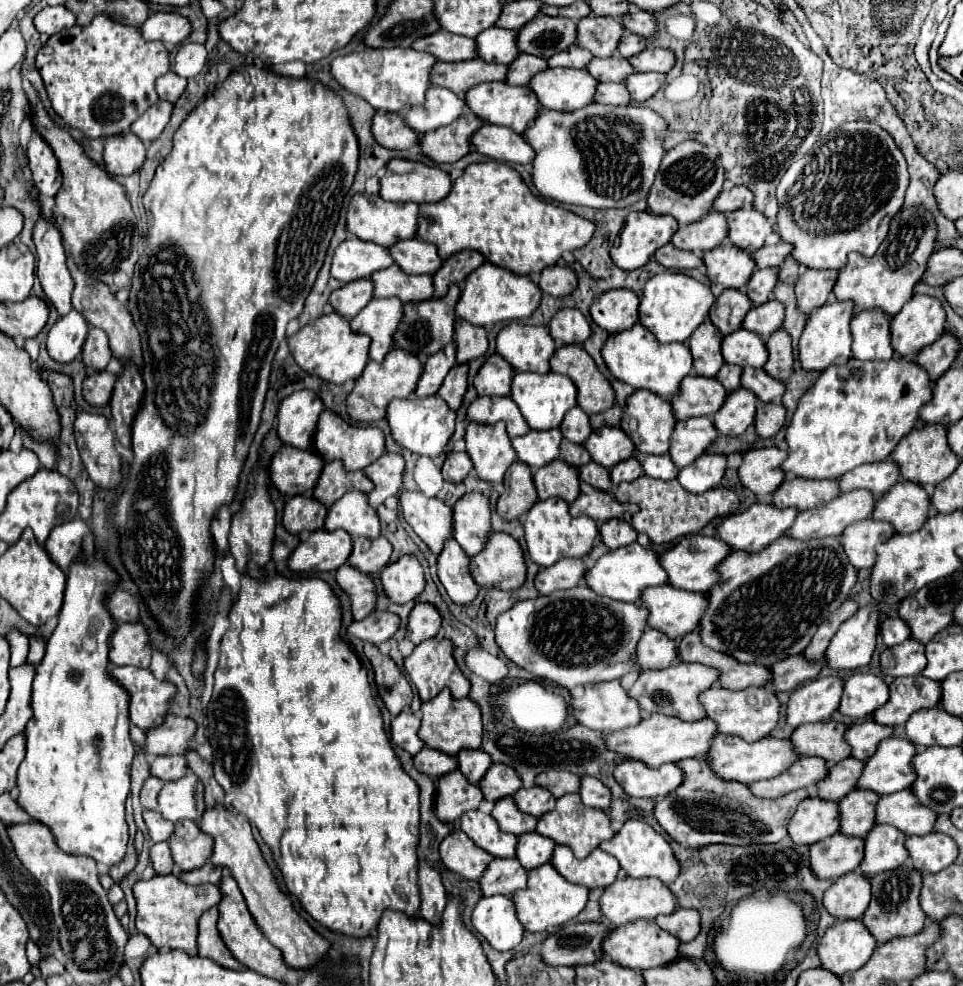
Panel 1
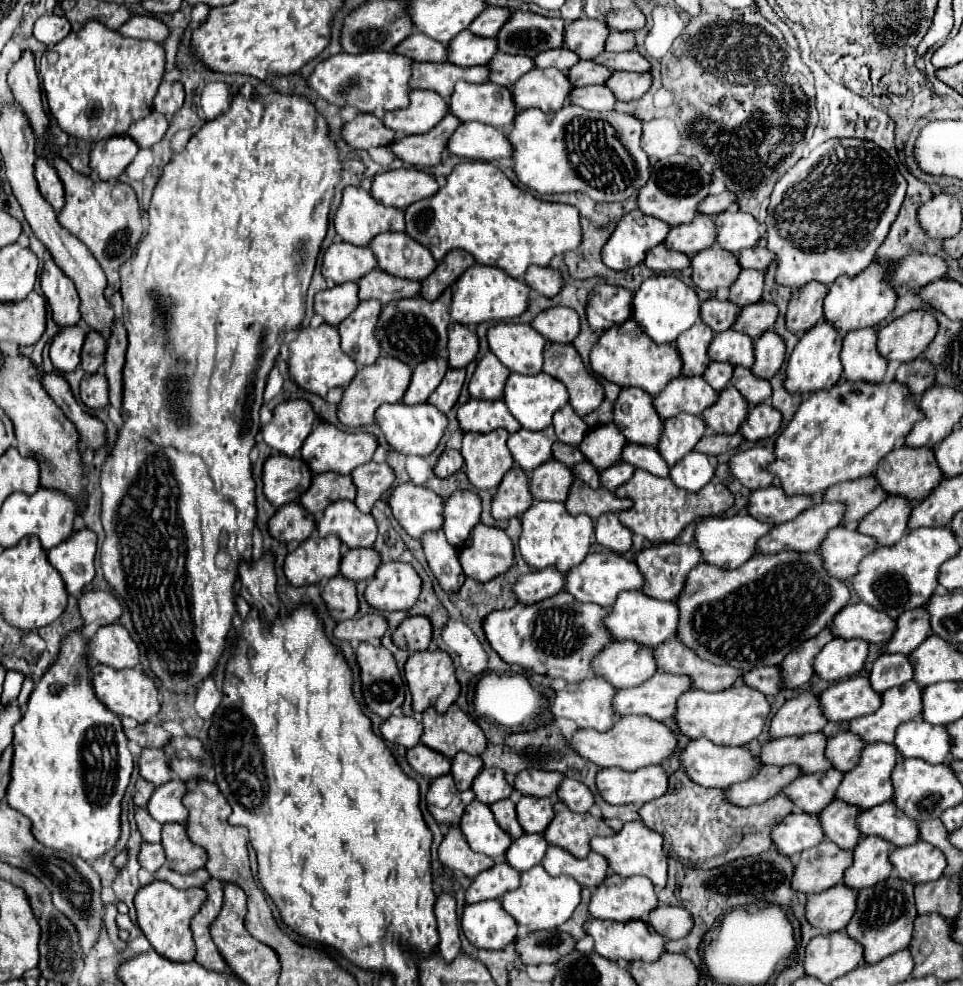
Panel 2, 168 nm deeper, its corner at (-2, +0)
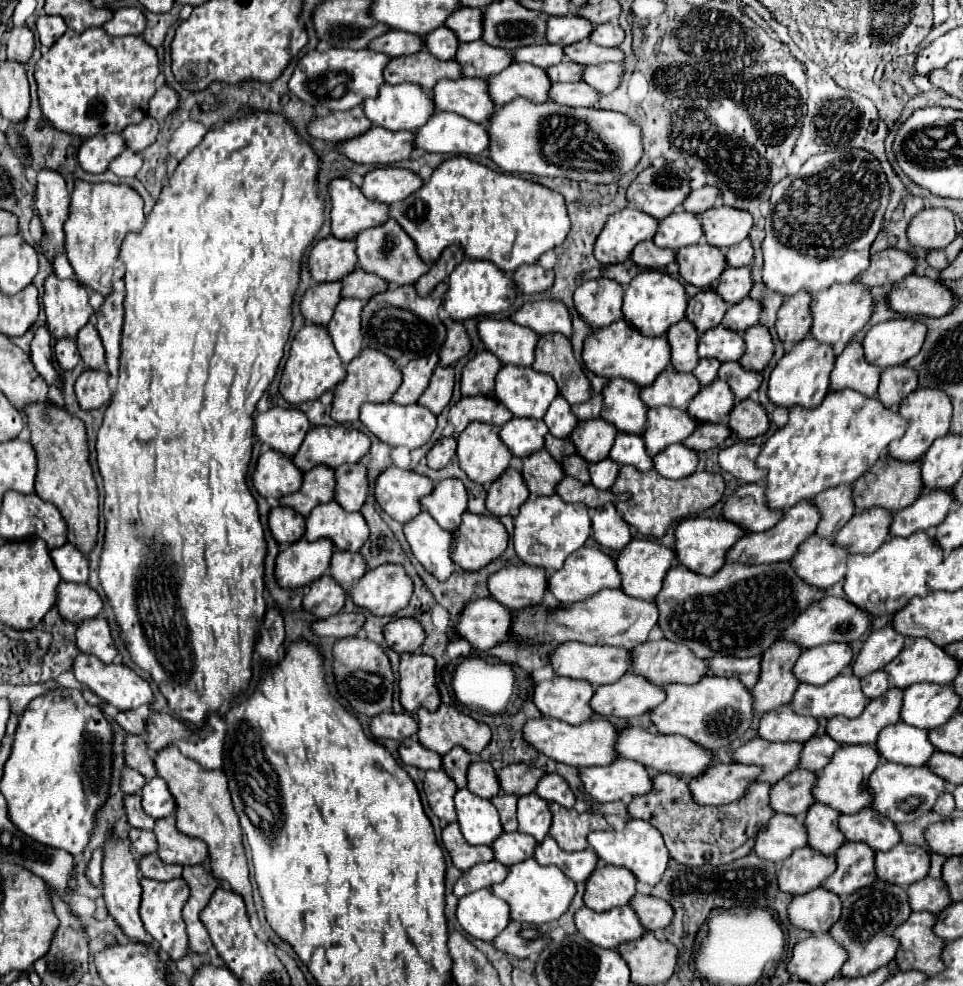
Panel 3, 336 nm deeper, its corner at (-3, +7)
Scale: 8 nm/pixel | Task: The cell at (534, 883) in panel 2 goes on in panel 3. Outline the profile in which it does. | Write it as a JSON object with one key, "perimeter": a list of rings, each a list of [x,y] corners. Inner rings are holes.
{"perimeter":[[[534,858],[518,862],[508,868],[508,876],[504,882],[494,884],[492,894],[502,898],[510,906],[510,920],[528,922],[528,924],[546,924],[558,920],[570,906],[576,884],[558,868],[554,866],[540,866]]]}

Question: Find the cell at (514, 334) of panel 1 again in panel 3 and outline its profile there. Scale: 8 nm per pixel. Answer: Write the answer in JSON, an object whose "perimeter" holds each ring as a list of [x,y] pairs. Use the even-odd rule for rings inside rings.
{"perimeter":[[[484,318],[478,322],[478,336],[488,352],[502,364],[530,366],[534,362],[534,344],[538,336],[512,320]]]}

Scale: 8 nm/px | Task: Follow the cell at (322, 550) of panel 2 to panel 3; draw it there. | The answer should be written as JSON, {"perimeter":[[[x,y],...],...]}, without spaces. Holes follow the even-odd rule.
{"perimeter":[[[298,540],[294,544],[290,544],[286,550],[282,550],[276,558],[276,582],[280,588],[300,588],[300,586],[308,586],[314,580],[318,580],[330,566],[330,556],[334,552],[334,546],[328,540],[316,540],[314,544],[310,544],[308,540]]]}

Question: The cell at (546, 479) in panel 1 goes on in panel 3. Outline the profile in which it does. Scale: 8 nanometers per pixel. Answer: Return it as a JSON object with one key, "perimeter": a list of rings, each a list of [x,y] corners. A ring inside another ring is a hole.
{"perimeter":[[[542,448],[522,458],[522,478],[534,496],[552,496],[558,480],[564,478],[560,464]]]}

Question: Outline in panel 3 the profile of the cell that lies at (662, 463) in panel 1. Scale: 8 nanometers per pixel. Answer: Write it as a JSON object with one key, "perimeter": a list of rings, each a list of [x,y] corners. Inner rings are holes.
{"perimeter":[[[618,434],[610,450],[610,458],[618,464],[630,464],[640,472],[652,470],[652,458],[646,456],[646,448],[642,448],[642,438],[636,434]]]}

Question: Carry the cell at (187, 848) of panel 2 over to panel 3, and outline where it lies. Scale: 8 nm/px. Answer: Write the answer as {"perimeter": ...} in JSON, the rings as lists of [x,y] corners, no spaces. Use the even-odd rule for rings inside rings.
{"perimeter":[[[174,816],[156,820],[154,834],[158,840],[158,856],[166,864],[202,864],[208,856],[208,848],[202,840],[184,836],[176,830]]]}

